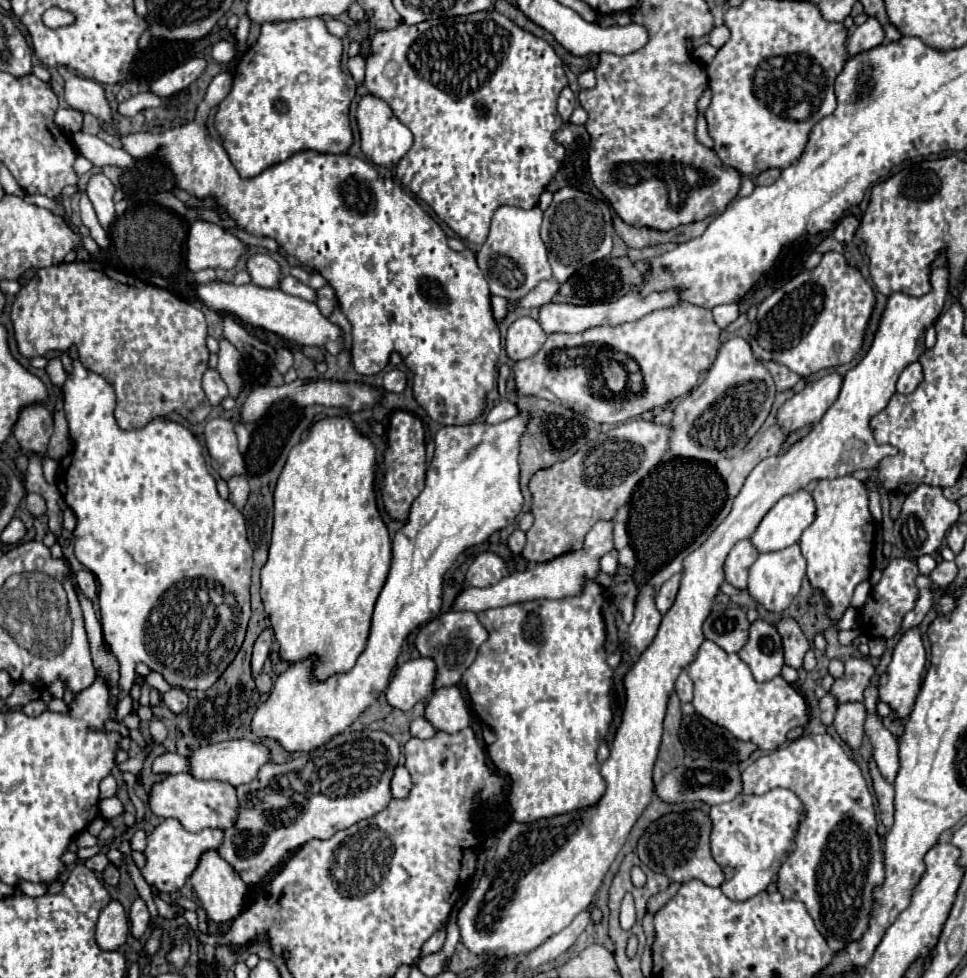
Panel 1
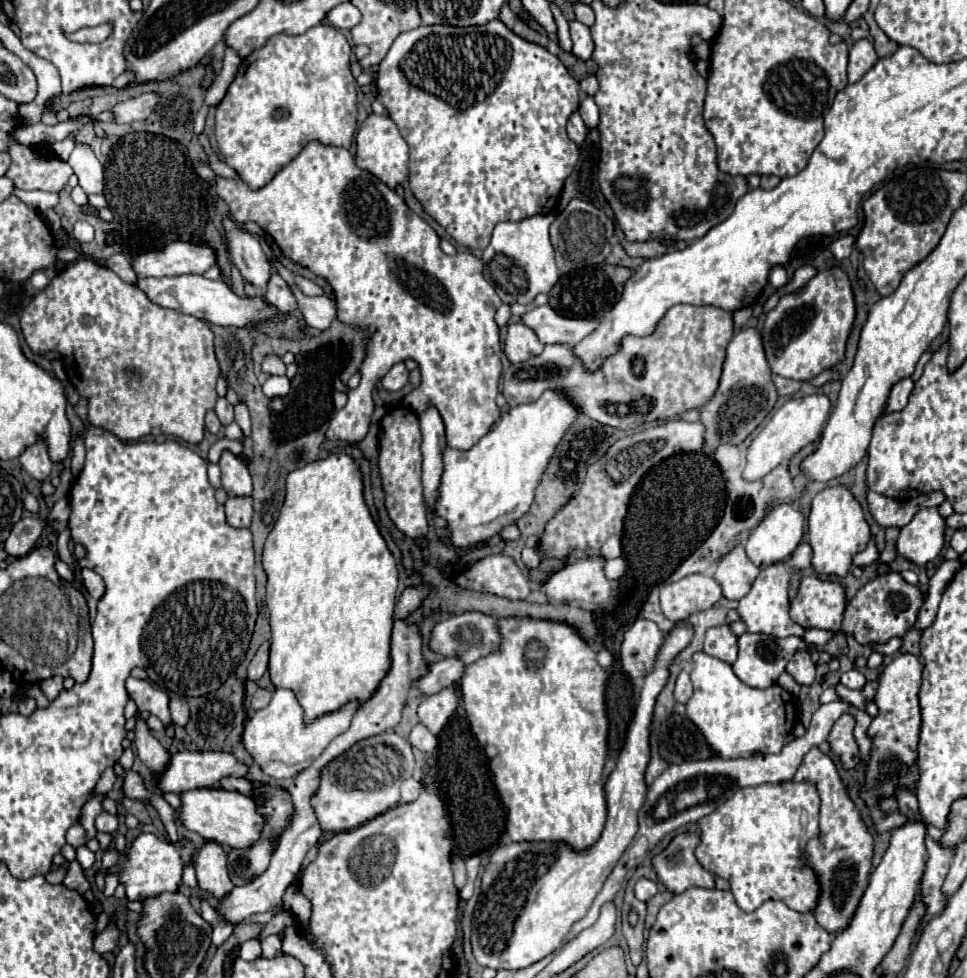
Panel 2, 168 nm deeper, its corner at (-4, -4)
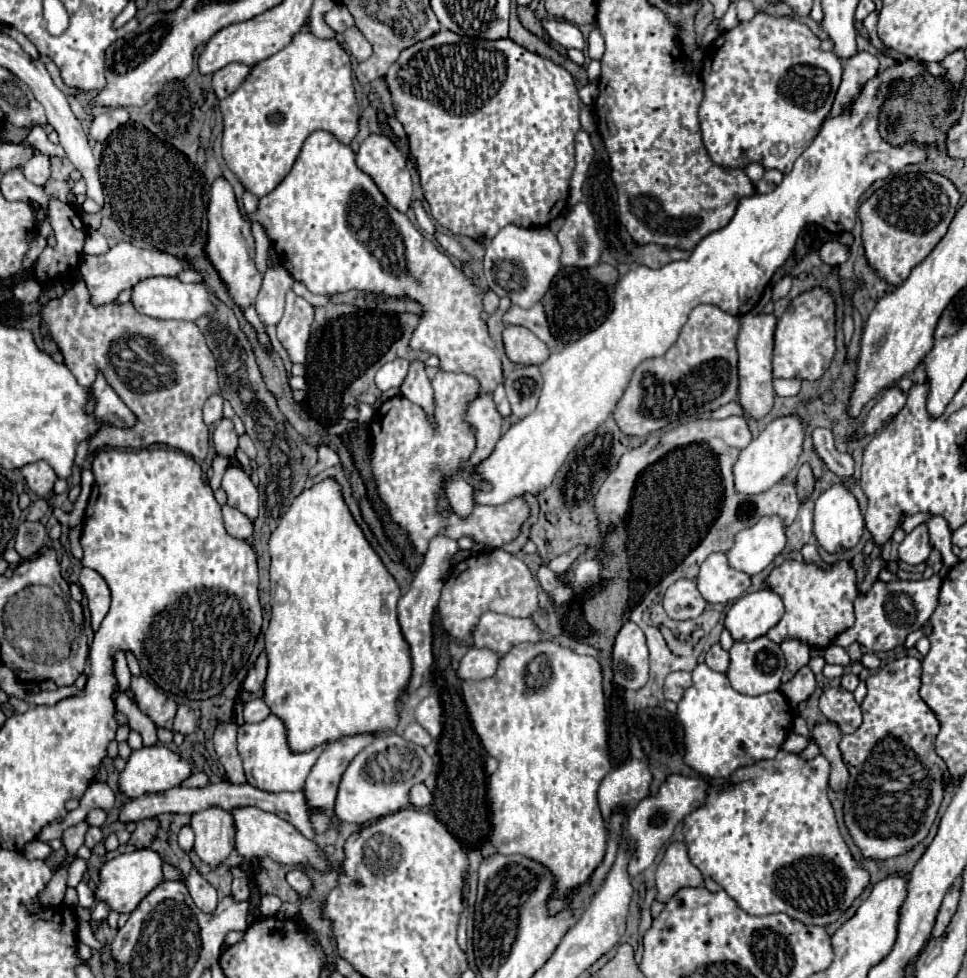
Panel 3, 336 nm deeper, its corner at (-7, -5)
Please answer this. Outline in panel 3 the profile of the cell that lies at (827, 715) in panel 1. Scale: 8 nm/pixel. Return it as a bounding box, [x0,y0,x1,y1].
[684,750,870,926]

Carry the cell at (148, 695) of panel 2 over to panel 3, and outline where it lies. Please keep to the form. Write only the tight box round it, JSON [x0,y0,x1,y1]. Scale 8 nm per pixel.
[132,676,176,730]

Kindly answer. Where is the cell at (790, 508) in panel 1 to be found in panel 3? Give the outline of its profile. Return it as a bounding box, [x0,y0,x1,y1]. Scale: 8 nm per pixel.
[728,516,786,576]

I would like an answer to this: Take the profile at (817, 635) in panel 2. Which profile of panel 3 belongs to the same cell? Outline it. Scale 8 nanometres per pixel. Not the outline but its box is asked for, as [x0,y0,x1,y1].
[832,574,942,652]

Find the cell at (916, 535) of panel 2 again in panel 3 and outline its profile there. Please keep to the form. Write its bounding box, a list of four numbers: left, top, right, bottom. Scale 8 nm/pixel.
[898,524,932,564]

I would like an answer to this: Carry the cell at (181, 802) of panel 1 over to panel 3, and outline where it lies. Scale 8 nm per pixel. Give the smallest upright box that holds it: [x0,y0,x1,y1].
[230,806,326,870]

